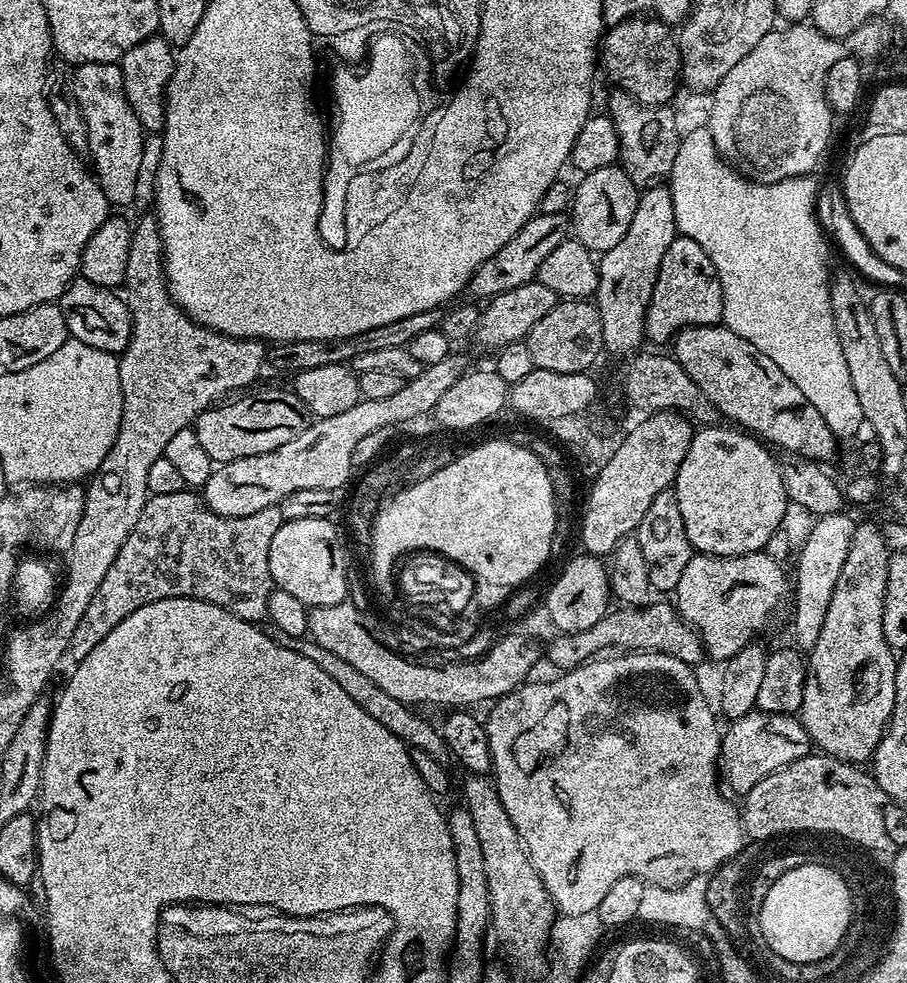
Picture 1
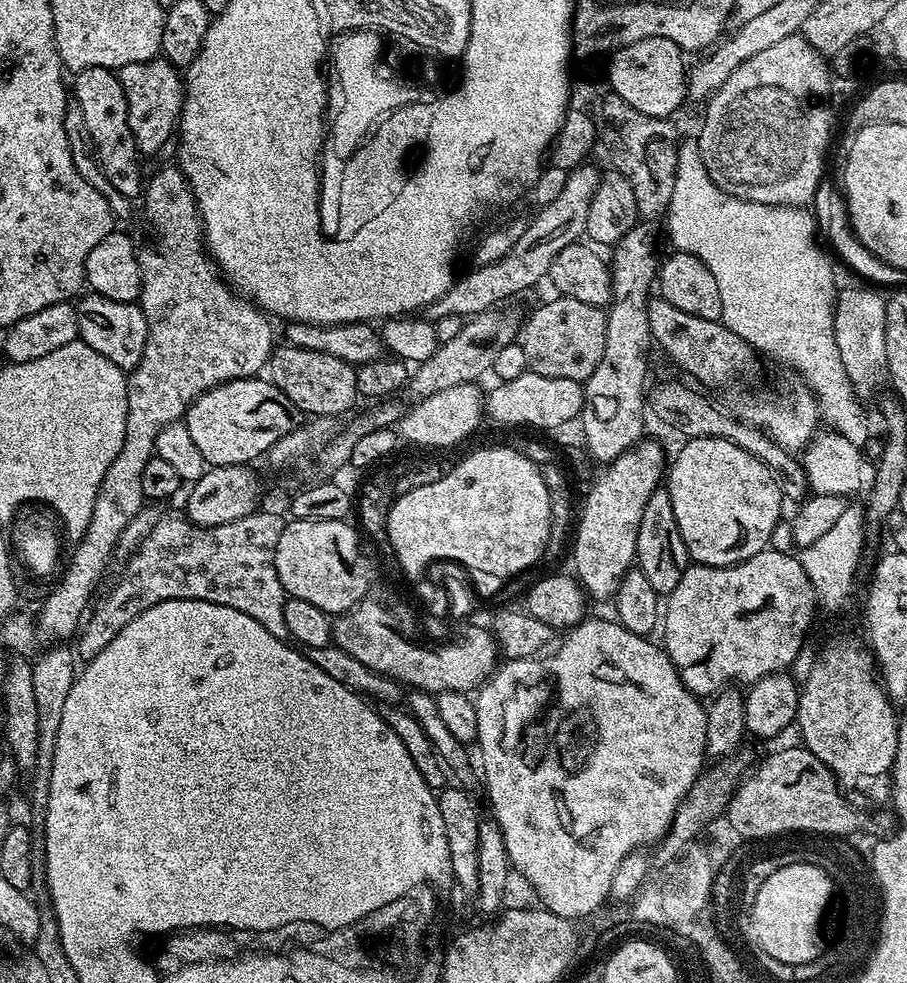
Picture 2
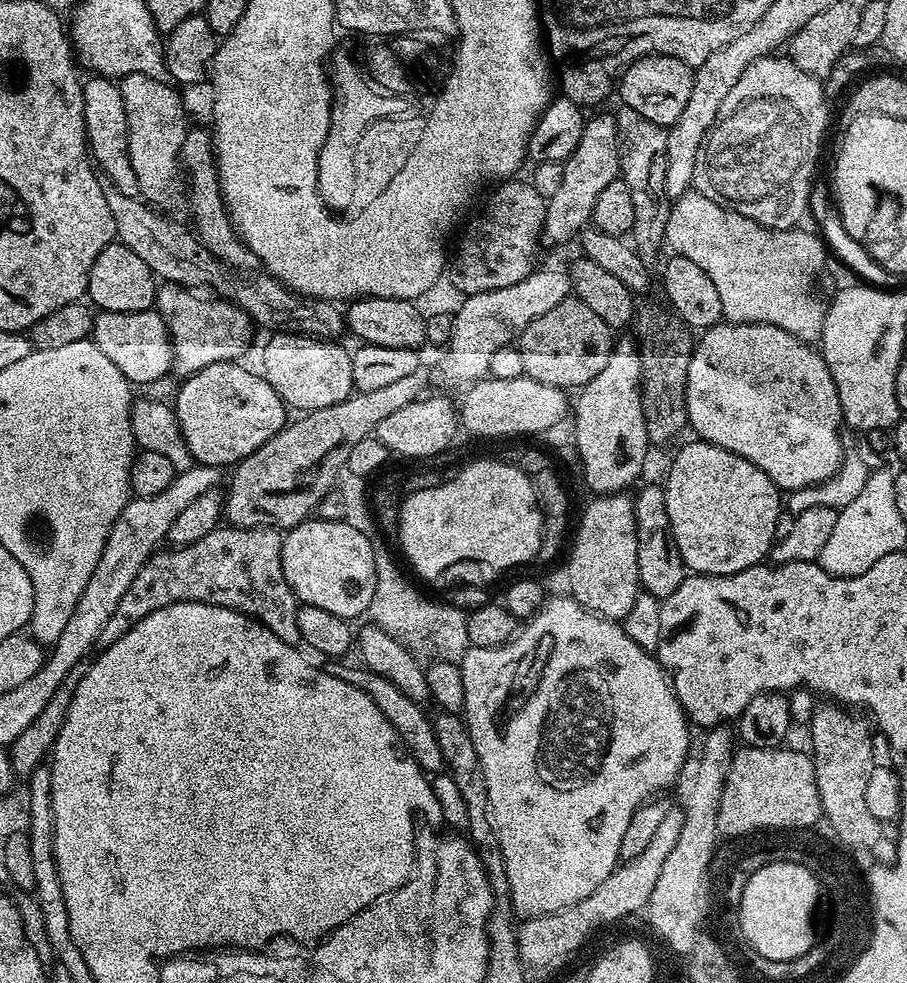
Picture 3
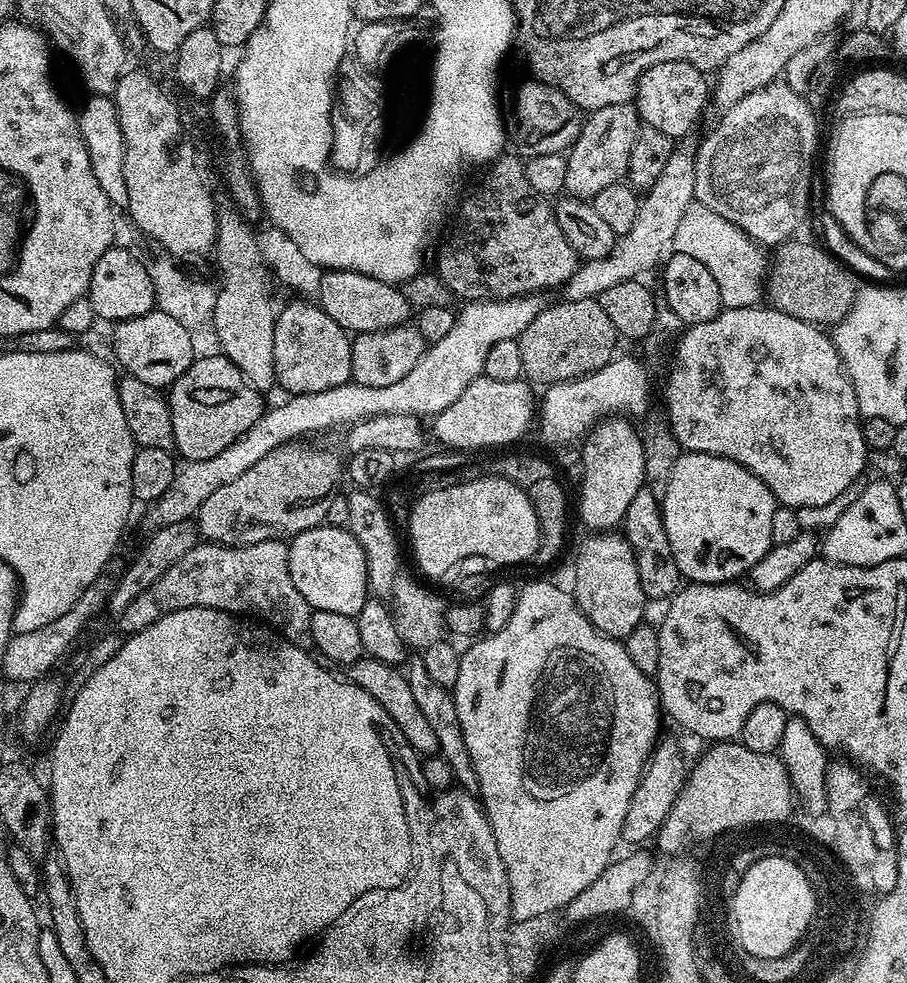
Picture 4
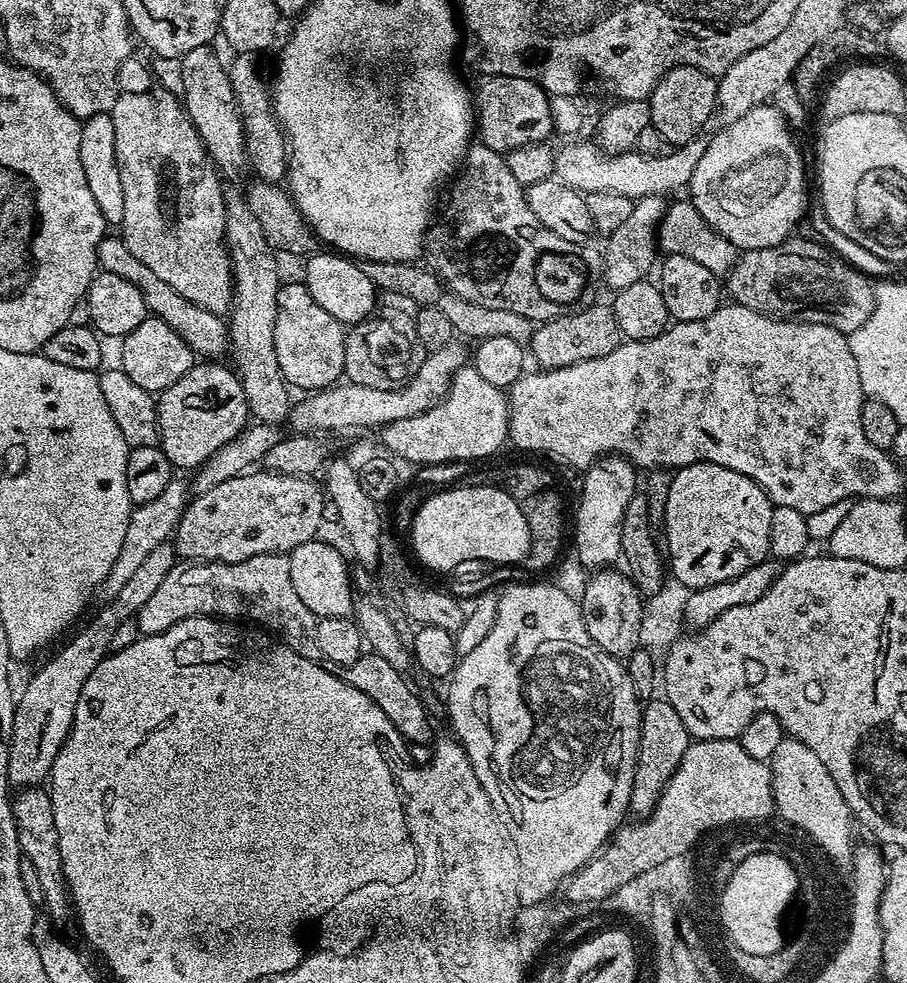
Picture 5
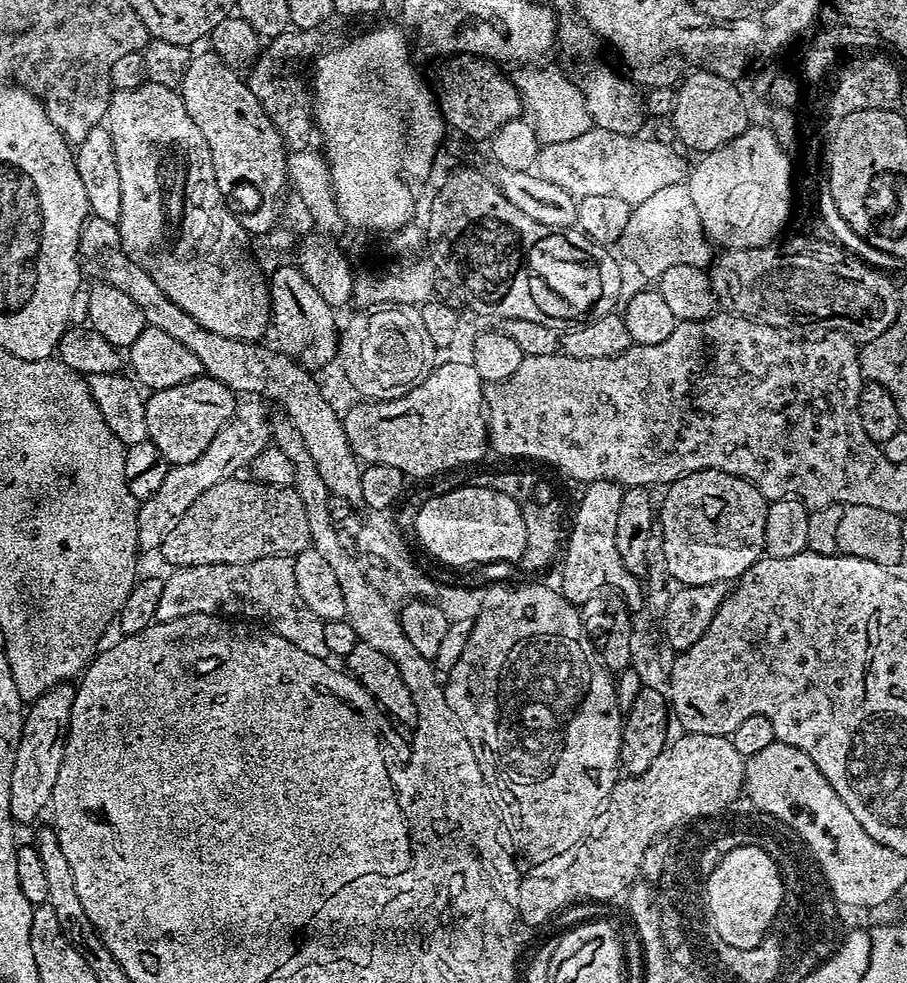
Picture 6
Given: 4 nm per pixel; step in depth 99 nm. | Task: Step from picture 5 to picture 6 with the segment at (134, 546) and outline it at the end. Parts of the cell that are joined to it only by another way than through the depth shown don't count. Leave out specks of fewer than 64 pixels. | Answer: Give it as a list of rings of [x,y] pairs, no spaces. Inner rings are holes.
[[[237,403],[236,413],[229,418],[226,426],[222,426],[222,430],[218,430],[218,434],[214,434],[214,442],[210,442],[210,446],[206,446],[206,450],[202,450],[194,462],[171,465],[162,487],[150,494],[150,498],[139,501],[136,513],[141,553],[155,553],[160,549],[166,534],[178,526],[178,518],[182,518],[182,514],[186,514],[186,510],[190,510],[190,506],[194,506],[194,502],[198,502],[198,498],[210,490],[210,486],[218,486],[218,482],[233,479],[239,473],[236,472],[239,468],[240,471],[247,469],[250,461],[258,458],[258,454],[269,447],[272,439],[269,413],[264,413],[263,403],[248,403],[252,404]]]

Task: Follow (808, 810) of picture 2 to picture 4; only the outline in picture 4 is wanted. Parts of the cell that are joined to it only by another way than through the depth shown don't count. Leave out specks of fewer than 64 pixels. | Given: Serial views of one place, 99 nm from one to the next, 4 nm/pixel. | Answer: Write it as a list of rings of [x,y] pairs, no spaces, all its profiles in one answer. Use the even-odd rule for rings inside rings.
[[[716,742],[697,764],[691,765],[688,781],[678,794],[666,822],[656,833],[654,840],[658,848],[683,848],[691,842],[692,836],[708,836],[708,832],[720,832],[720,828],[732,828],[748,824],[748,820],[781,821],[793,815],[794,793],[788,771],[779,755],[754,754],[745,744],[739,742]]]

